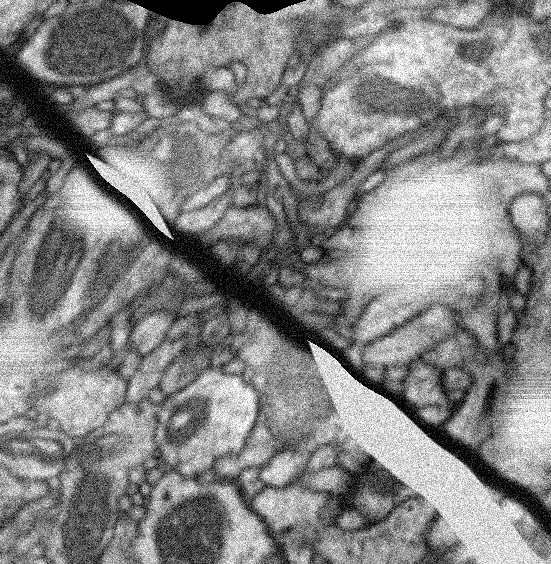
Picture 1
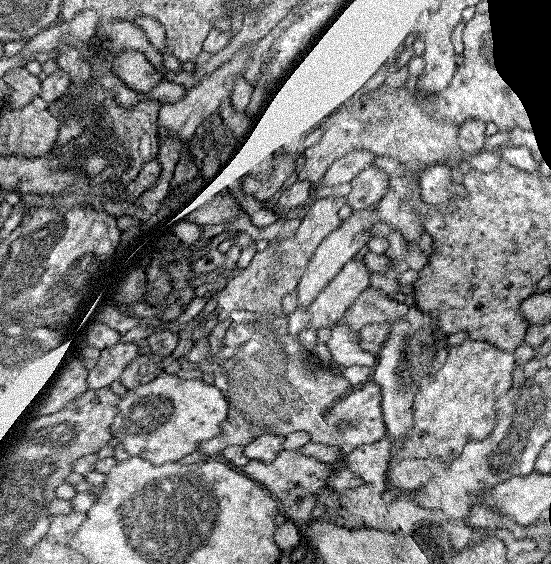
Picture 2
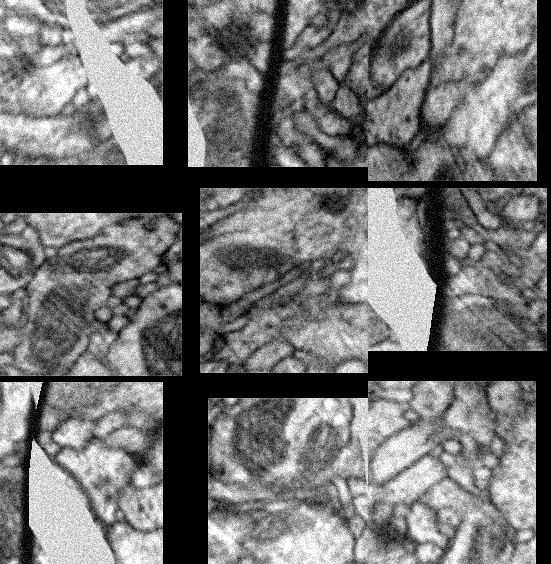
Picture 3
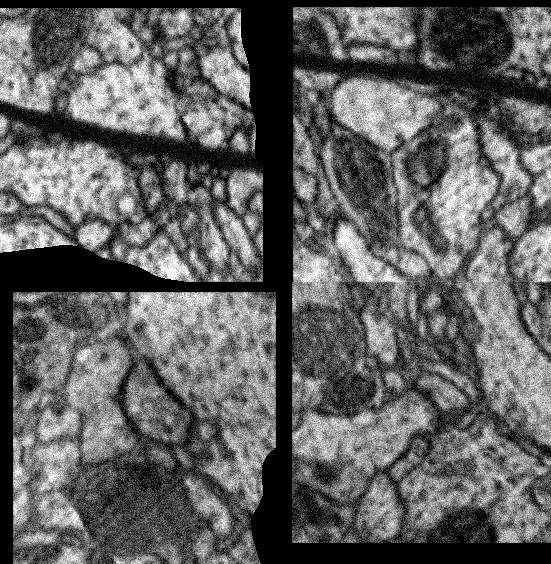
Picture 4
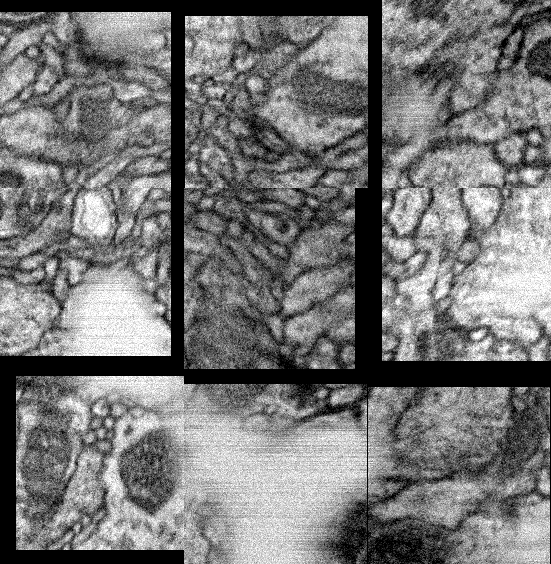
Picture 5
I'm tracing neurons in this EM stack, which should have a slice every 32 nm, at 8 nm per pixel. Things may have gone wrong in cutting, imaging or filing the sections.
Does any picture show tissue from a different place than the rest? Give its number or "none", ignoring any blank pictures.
4

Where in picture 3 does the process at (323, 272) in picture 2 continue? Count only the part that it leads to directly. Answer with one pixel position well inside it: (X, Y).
(400, 452)

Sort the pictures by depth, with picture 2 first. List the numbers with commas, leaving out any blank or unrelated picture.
2, 3, 1, 5

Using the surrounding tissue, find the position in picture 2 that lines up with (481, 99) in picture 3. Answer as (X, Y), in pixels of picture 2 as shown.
(452, 476)

